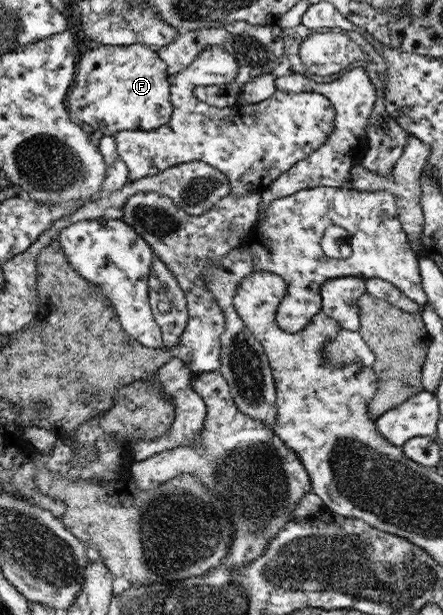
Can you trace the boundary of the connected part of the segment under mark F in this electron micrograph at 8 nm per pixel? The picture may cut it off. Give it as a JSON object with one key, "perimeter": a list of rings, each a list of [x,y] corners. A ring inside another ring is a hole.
{"perimeter":[[[146,44],[121,46],[97,46],[81,54],[77,64],[76,79],[68,92],[69,116],[82,129],[88,129],[93,136],[115,136],[119,131],[151,131],[163,127],[172,116],[171,84],[169,65],[161,60],[158,47]]]}

